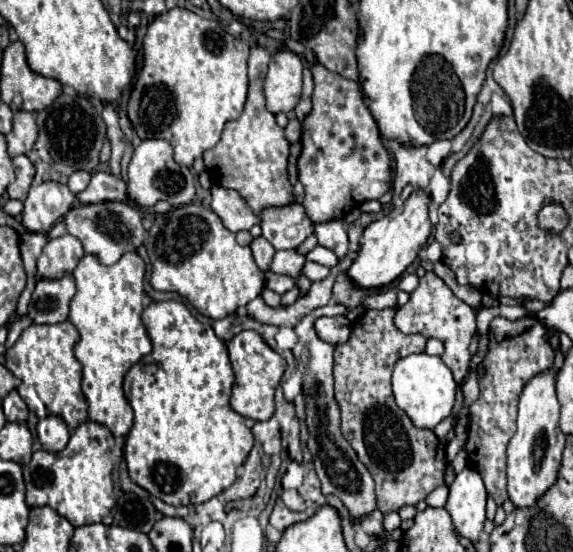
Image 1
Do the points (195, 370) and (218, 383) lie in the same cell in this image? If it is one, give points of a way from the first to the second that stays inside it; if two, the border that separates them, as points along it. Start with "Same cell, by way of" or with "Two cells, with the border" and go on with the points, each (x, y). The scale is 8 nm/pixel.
Same cell, by way of (196, 375), (202, 370)

